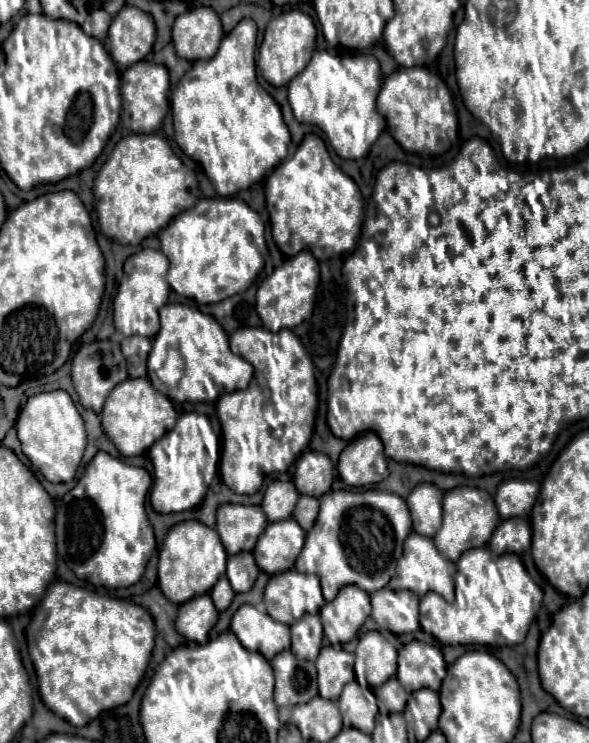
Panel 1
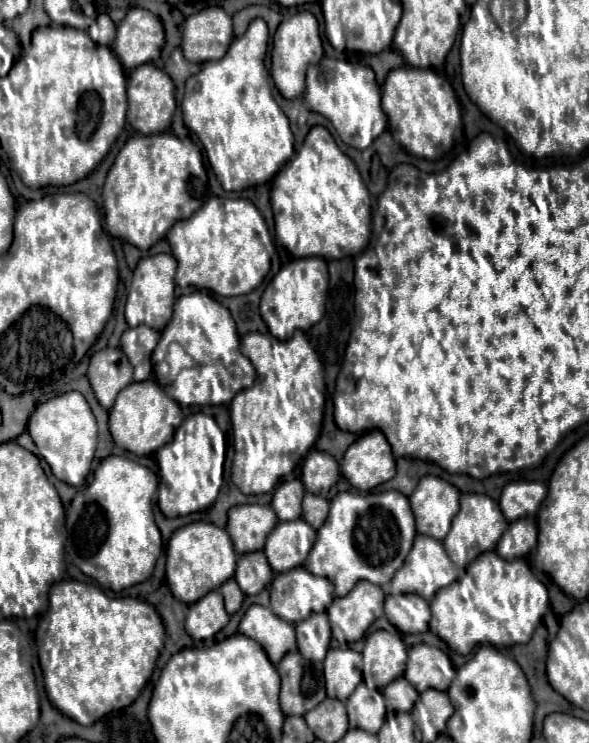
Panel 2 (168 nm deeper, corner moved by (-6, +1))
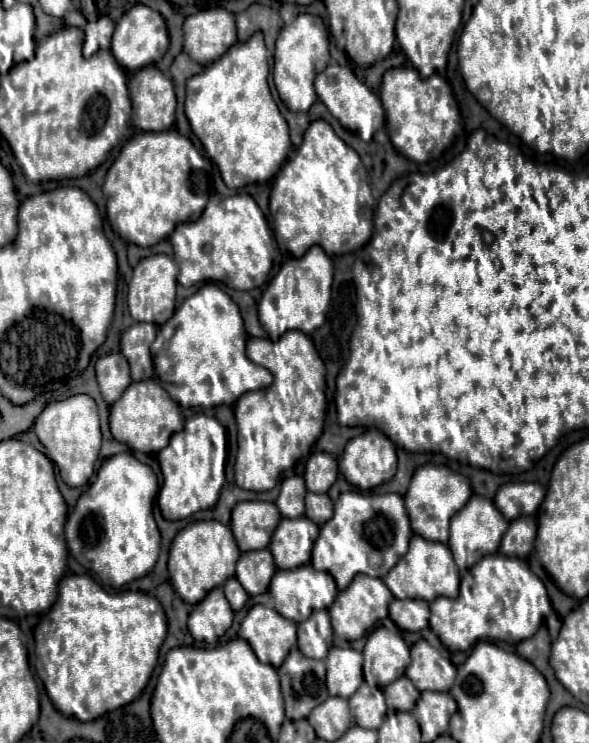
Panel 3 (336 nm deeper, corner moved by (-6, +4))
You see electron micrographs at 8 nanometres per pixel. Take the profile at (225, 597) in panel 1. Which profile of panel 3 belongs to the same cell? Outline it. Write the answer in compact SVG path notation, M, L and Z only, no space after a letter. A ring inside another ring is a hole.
M235 577L227 579L227 583L223 585L223 591L225 591L225 597L227 597L227 601L229 601L229 605L231 605L233 611L239 611L245 605L247 597L249 597L247 591L239 585L239 581Z

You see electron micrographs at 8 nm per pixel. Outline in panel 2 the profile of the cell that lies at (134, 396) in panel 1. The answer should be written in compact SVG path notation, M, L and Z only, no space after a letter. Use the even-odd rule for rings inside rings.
M155 380L131 382L123 392L119 392L113 408L109 410L109 430L115 444L137 456L153 454L157 448L171 440L171 432L181 424L181 408L169 398Z

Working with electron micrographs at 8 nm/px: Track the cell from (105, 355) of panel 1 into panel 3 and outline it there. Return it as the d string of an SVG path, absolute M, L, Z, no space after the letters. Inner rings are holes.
M111 353L107 357L97 359L95 371L101 395L109 405L115 403L131 383L129 365L121 353Z

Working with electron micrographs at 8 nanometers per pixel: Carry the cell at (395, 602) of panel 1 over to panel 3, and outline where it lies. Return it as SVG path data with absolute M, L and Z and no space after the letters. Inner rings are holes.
M393 599L389 617L403 631L421 631L429 625L429 603L421 599Z

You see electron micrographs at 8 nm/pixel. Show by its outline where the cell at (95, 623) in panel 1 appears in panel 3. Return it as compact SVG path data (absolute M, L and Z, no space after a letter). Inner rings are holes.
M67 575L59 583L59 597L57 597L55 605L41 618L34 631L37 675L42 680L47 693L49 693L49 697L51 697L51 701L53 701L53 705L57 707L59 713L63 713L67 717L73 717L77 721L93 721L93 719L109 713L109 711L115 711L119 707L129 705L145 689L145 685L147 685L147 681L149 681L149 677L151 677L151 673L153 673L153 669L157 665L159 647L161 647L165 635L167 635L165 611L163 611L163 605L155 597L151 597L147 593L141 593L141 591L125 591L125 593L110 594L89 575Z

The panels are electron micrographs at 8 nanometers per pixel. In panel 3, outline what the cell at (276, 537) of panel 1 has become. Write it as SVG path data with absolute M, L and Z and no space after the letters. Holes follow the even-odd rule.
M307 517L281 519L271 539L271 553L279 569L293 569L311 561L311 549L319 535L319 527Z

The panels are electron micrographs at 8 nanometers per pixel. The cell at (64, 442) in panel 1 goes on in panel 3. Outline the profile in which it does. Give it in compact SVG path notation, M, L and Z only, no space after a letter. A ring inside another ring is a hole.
M73 395L63 401L49 403L37 417L33 431L45 447L47 457L59 467L61 479L69 487L83 487L95 471L95 461L101 449L101 431L97 405L89 395Z

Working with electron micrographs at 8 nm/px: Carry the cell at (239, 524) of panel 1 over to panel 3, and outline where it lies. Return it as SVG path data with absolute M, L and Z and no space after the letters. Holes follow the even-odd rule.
M243 501L237 503L233 509L231 531L241 551L265 549L279 521L281 521L281 513L275 503Z

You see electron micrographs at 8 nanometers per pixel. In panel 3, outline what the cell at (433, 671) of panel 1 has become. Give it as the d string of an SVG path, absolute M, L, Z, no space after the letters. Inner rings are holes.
M421 639L411 647L411 665L405 675L419 691L449 691L455 681L455 665L444 652Z

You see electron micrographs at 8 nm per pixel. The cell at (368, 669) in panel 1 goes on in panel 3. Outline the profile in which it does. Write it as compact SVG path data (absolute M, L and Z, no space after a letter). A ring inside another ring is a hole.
M385 627L375 629L367 637L363 657L365 657L363 669L367 675L367 683L379 689L399 679L411 661L409 647L403 641L403 637L397 633L391 633Z

